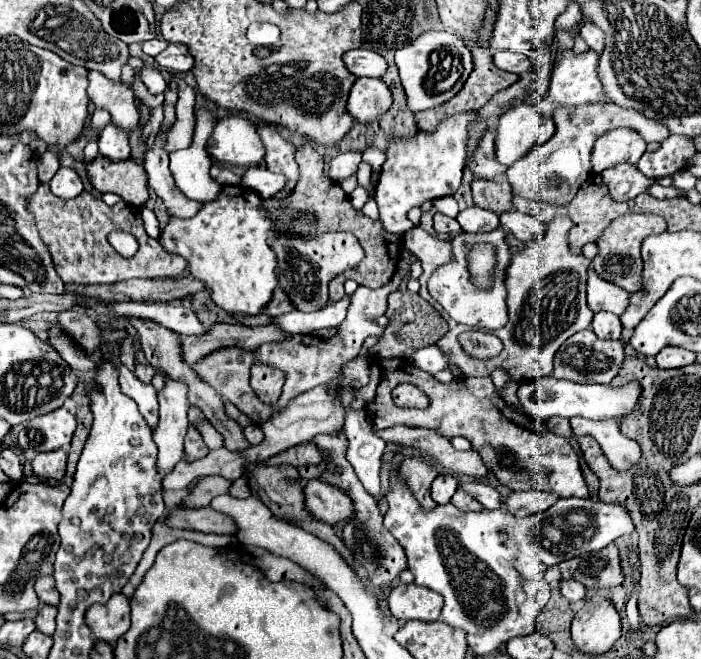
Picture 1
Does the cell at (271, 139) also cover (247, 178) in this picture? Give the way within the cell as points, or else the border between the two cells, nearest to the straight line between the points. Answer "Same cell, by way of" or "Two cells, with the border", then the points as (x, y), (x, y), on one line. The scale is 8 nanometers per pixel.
Two cells, with the border (262, 163), (263, 166), (266, 166), (266, 169), (268, 169), (268, 171), (283, 175), (285, 177), (285, 187), (281, 191), (278, 191), (272, 198)

